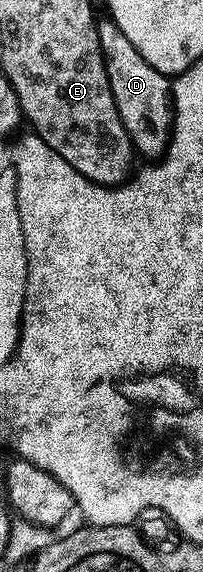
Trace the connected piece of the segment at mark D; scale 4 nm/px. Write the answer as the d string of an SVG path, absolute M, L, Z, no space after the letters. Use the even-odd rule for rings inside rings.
M104 17L96 24L98 45L102 45L102 57L106 73L110 77L110 93L114 93L114 105L118 105L118 117L126 125L137 156L145 155L145 160L155 161L168 149L172 140L172 116L174 114L174 96L169 76L158 73L134 45L130 45L126 33L118 29L111 17Z

